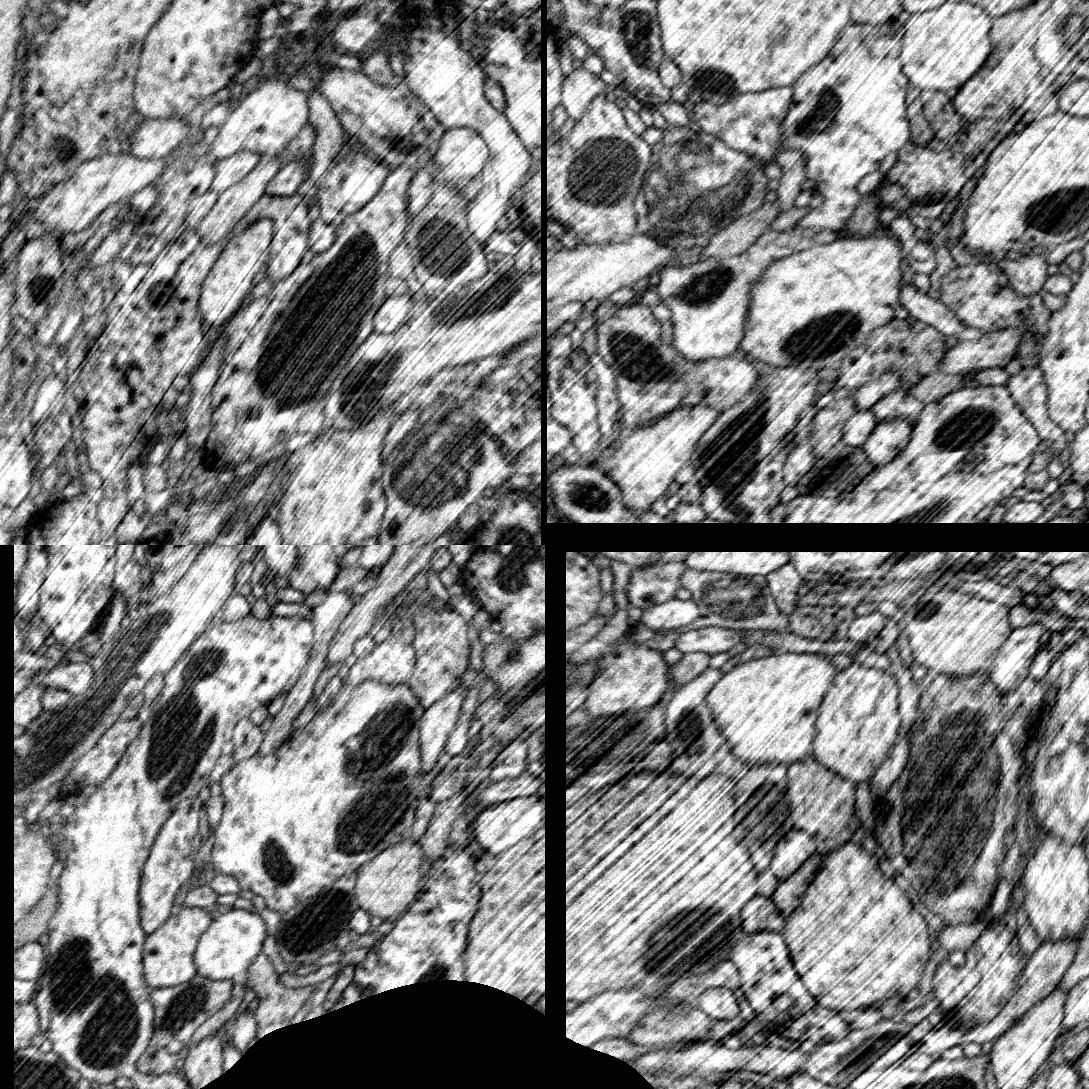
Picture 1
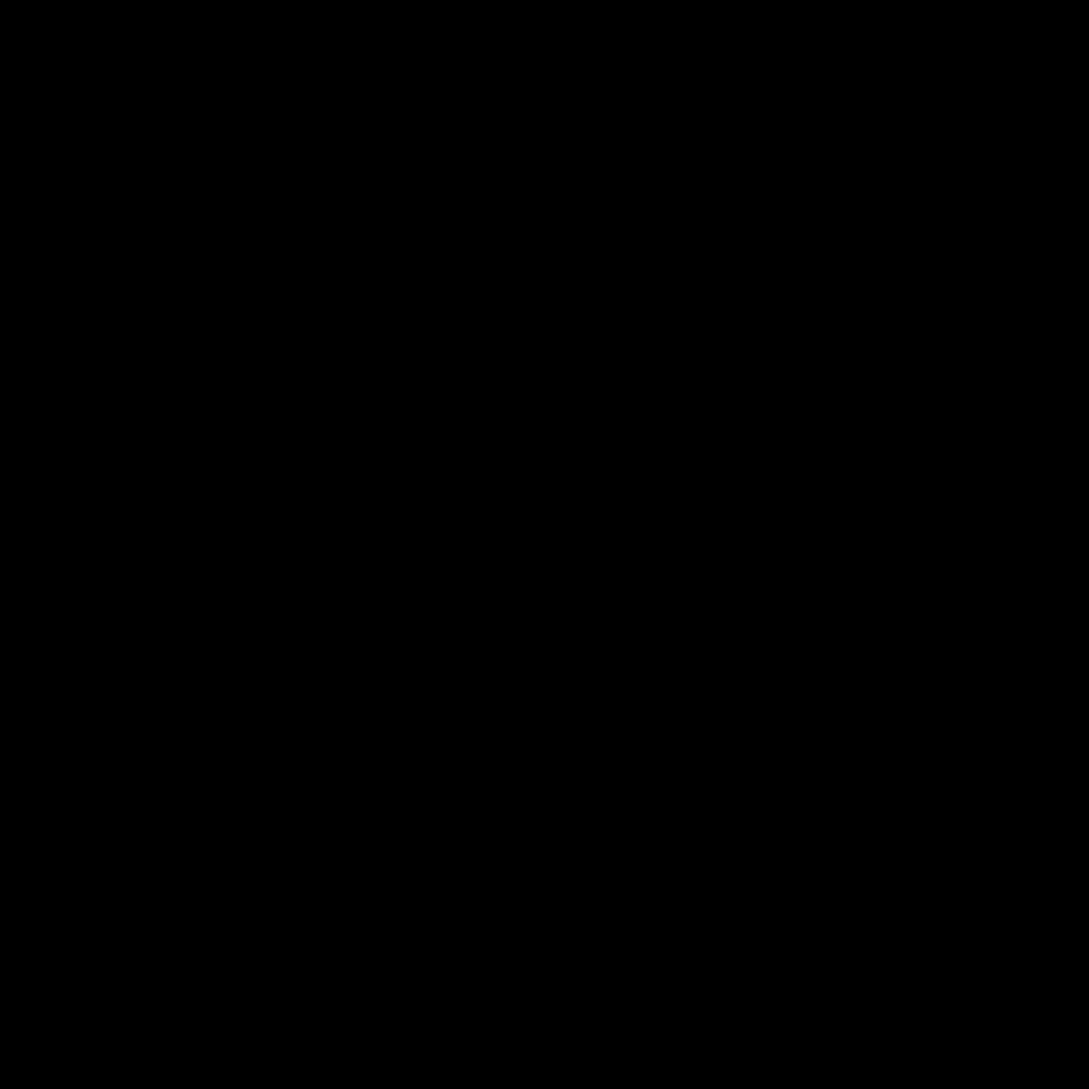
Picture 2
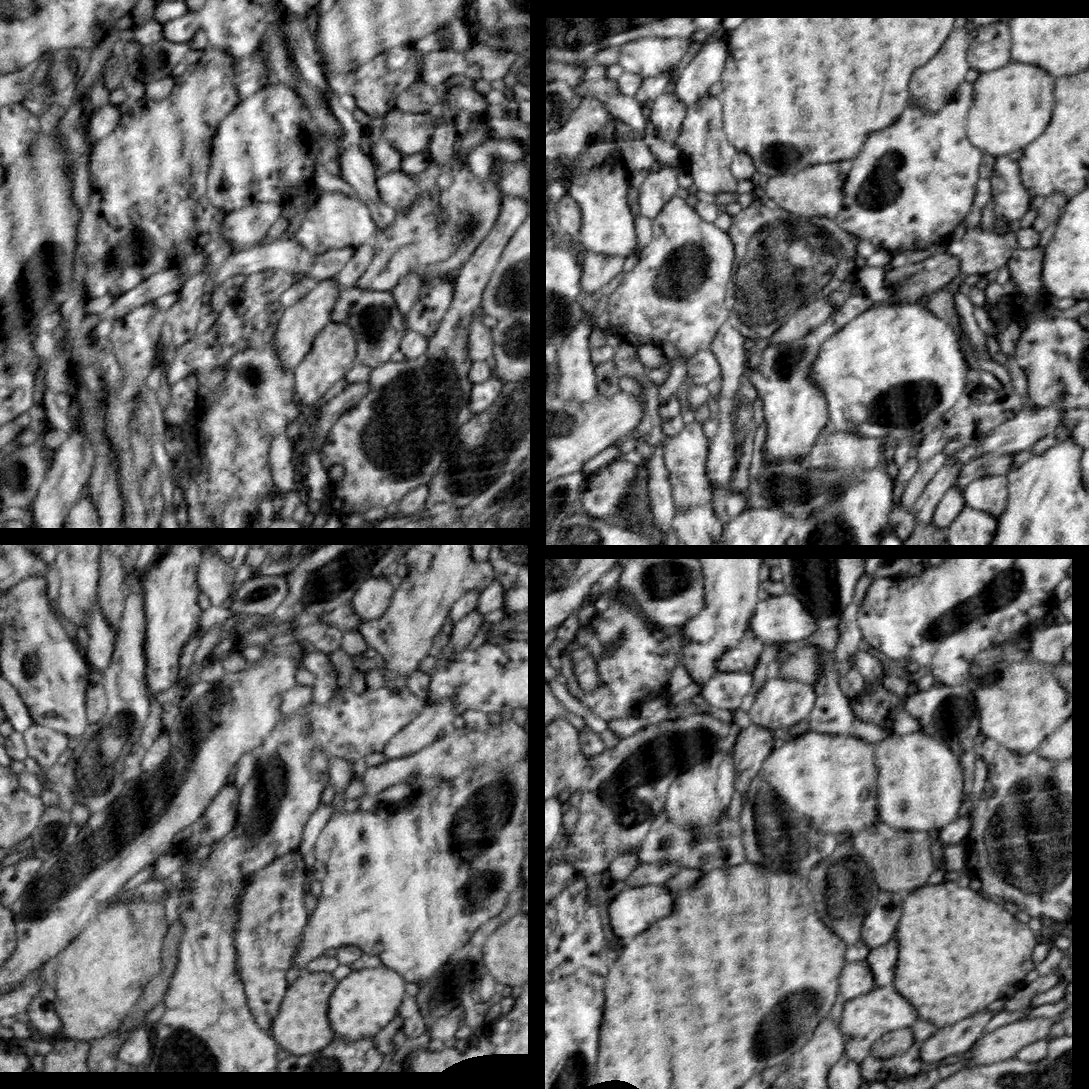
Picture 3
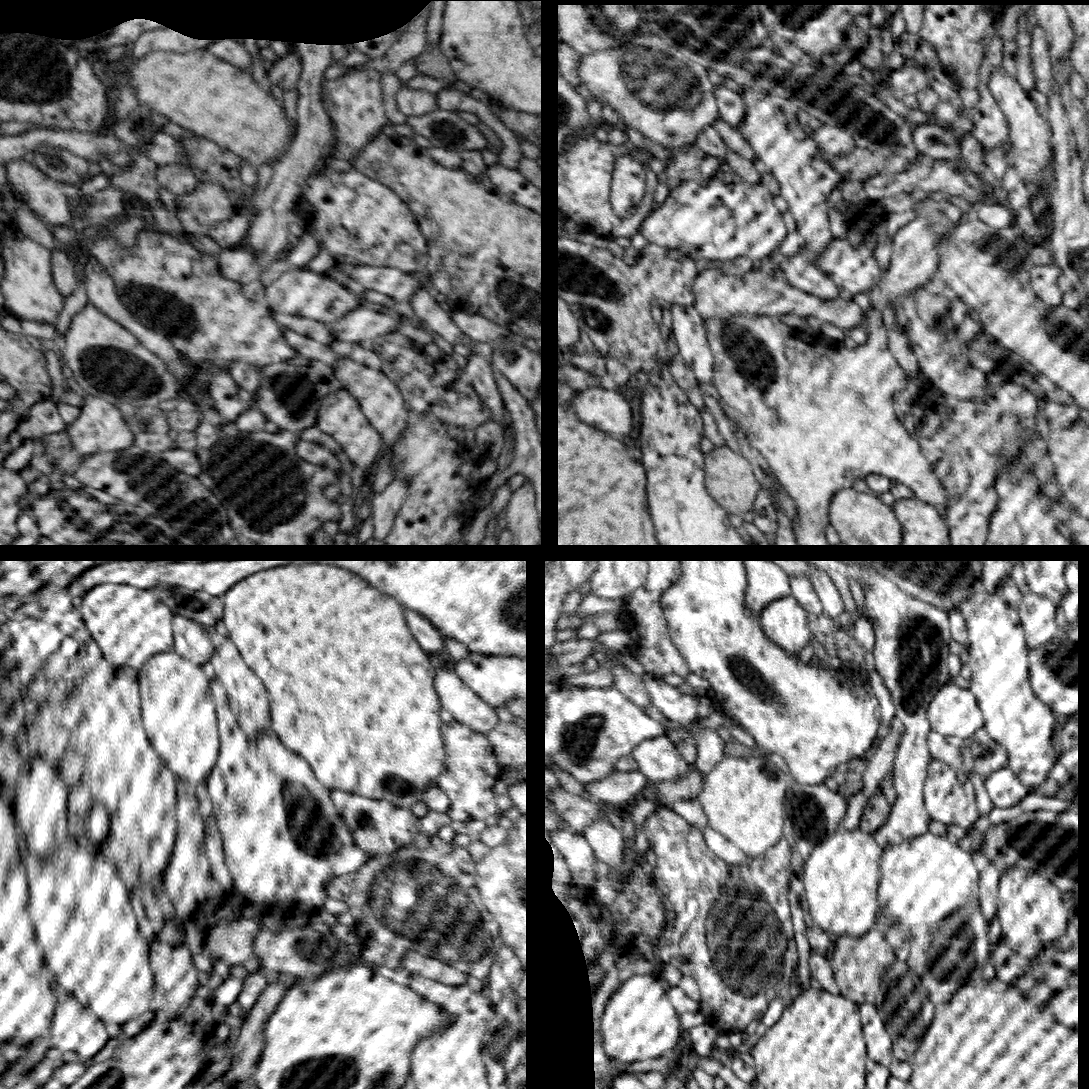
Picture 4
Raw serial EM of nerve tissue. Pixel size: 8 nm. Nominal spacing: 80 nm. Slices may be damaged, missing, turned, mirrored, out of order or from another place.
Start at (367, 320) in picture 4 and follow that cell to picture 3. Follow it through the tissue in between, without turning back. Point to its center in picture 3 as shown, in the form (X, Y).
(288, 256)

